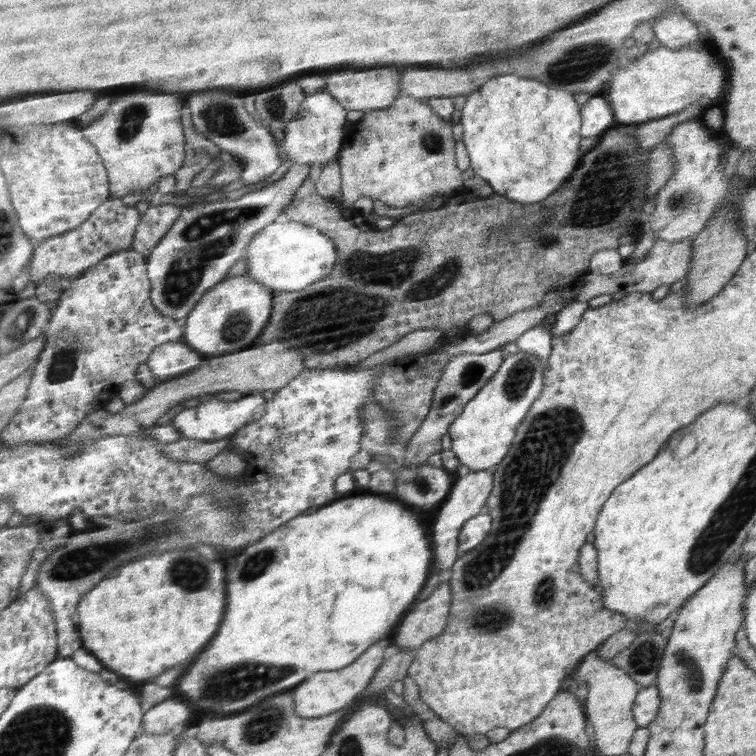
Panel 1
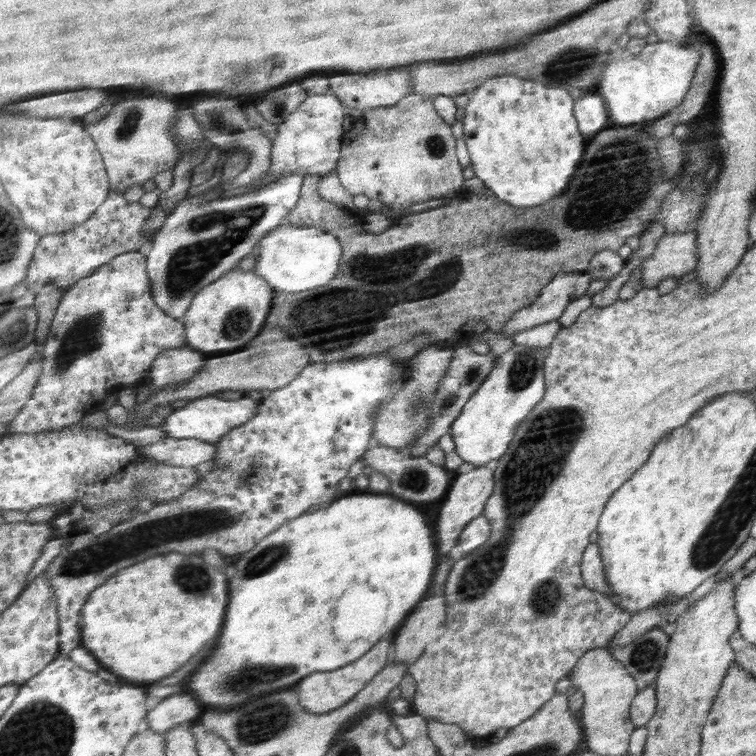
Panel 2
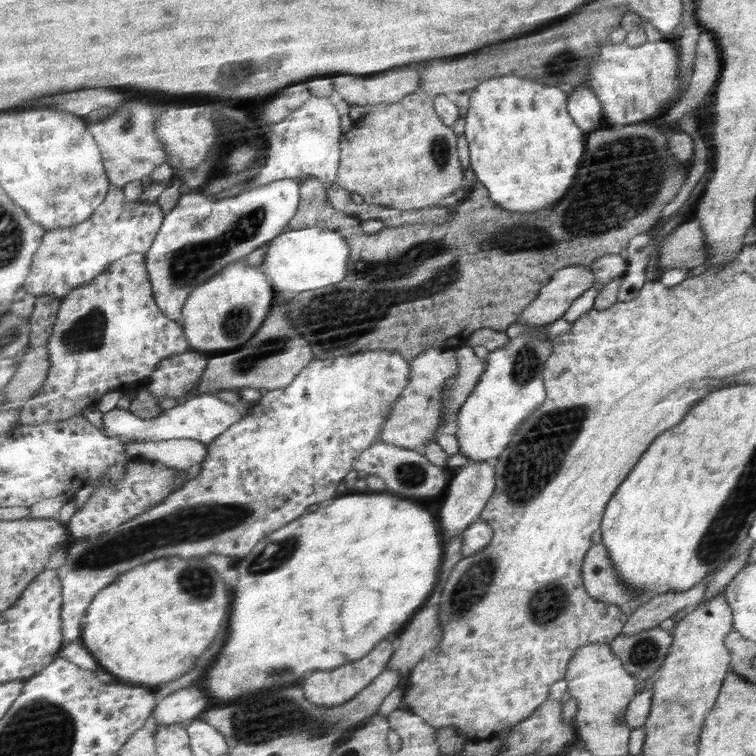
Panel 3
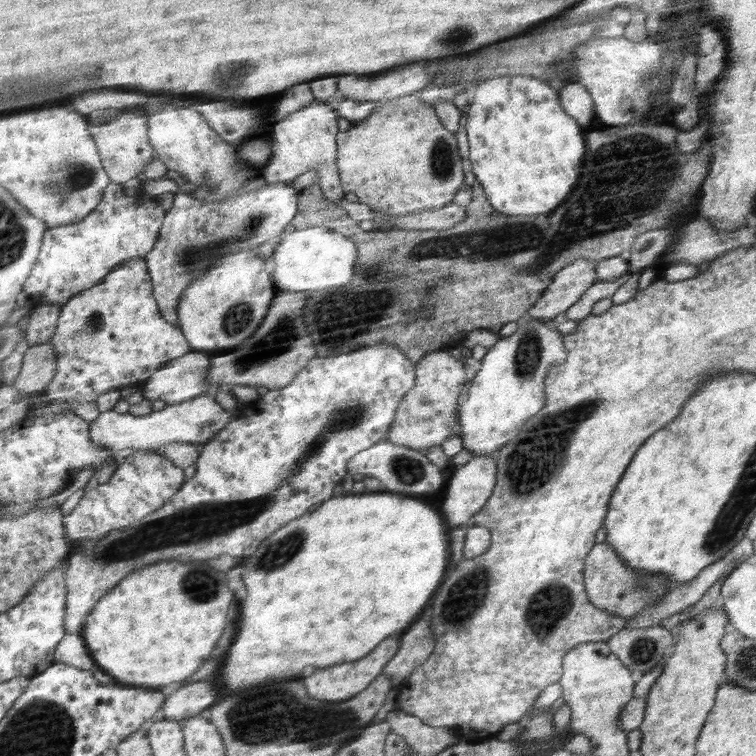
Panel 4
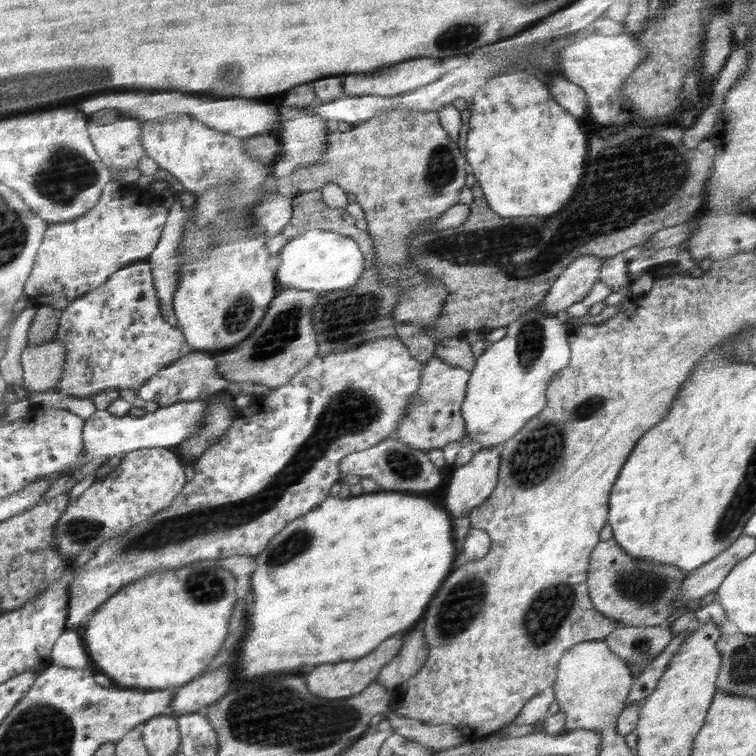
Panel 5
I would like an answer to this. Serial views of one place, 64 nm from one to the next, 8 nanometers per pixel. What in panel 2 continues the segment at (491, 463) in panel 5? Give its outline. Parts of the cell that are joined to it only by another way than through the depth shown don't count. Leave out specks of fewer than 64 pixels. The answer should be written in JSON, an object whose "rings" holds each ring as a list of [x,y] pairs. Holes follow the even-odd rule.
{"rings":[[[494,464],[466,467],[457,473],[452,490],[446,495],[445,503],[441,507],[438,521],[435,524],[435,536],[438,538],[440,556],[448,556],[450,550],[458,544],[459,535],[466,524],[482,514],[495,485],[492,472],[494,472]]]}

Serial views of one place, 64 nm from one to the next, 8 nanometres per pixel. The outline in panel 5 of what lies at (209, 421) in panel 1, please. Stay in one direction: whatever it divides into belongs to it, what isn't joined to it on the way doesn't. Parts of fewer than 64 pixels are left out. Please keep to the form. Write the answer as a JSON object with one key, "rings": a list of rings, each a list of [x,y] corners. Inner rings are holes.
{"rings":[[[202,400],[192,402],[180,402],[168,407],[158,407],[154,412],[142,416],[130,416],[128,414],[120,417],[108,410],[93,412],[86,419],[84,441],[86,441],[86,456],[82,460],[85,464],[99,456],[124,456],[133,450],[154,447],[174,447],[182,440],[186,440],[190,434],[196,434],[200,429],[200,422],[206,418],[208,404]]]}

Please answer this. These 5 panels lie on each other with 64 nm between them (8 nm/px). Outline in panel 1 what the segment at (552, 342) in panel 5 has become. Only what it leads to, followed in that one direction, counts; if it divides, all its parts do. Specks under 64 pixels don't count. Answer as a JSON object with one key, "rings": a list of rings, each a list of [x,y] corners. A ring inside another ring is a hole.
{"rings":[[[520,350],[507,355],[492,378],[464,406],[447,432],[461,472],[490,469],[509,454],[512,438],[517,436],[517,429],[544,388],[546,364],[546,360],[538,360],[536,356]]]}

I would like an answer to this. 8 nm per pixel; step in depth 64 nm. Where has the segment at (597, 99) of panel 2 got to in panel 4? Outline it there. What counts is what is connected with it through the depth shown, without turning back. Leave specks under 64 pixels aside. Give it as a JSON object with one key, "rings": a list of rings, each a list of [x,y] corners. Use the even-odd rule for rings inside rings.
{"rings":[[[578,82],[567,83],[560,89],[560,94],[561,104],[566,112],[572,115],[583,129],[590,126],[596,118],[596,109],[588,89]]]}

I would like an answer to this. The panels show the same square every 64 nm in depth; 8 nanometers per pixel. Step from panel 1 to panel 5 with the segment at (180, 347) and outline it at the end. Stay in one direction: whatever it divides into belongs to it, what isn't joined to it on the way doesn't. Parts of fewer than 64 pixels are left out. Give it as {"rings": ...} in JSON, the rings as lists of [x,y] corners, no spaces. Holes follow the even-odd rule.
{"rings":[[[193,350],[185,357],[170,363],[165,369],[162,369],[162,372],[150,377],[150,380],[137,390],[137,394],[144,401],[156,401],[160,407],[168,407],[180,402],[205,401],[208,396],[226,391],[228,384],[229,381],[218,376],[214,356]]]}

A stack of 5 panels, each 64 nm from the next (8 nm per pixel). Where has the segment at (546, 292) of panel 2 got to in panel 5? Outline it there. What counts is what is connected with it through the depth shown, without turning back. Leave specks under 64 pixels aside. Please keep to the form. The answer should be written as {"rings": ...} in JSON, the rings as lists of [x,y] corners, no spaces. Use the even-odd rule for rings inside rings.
{"rings":[[[594,256],[578,258],[553,282],[544,301],[536,306],[542,314],[561,314],[574,303],[582,301],[600,280],[601,267],[605,260]]]}

